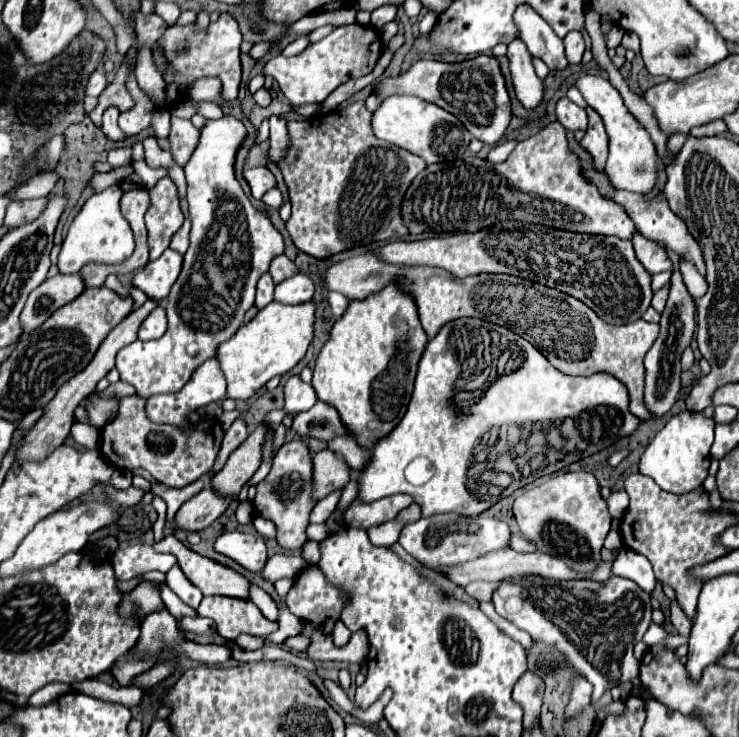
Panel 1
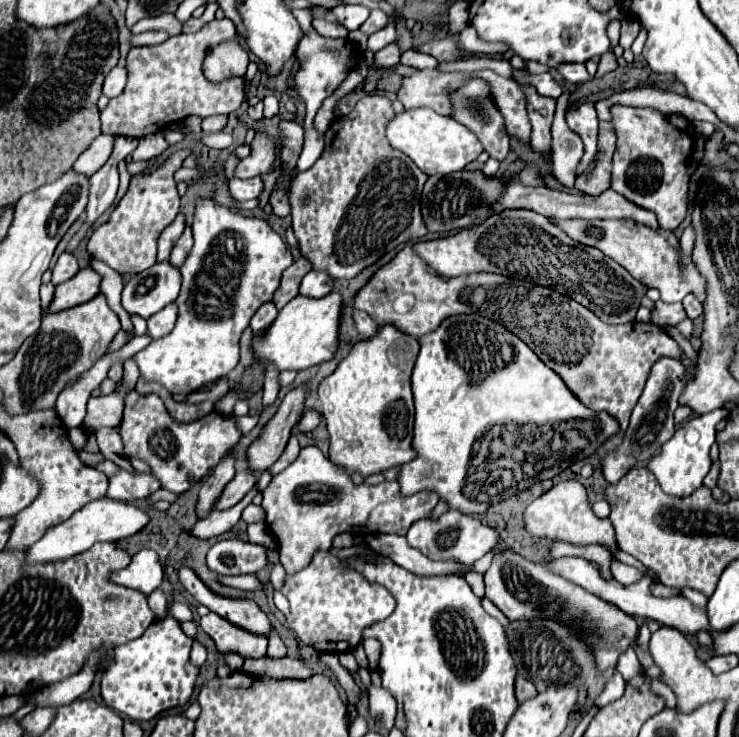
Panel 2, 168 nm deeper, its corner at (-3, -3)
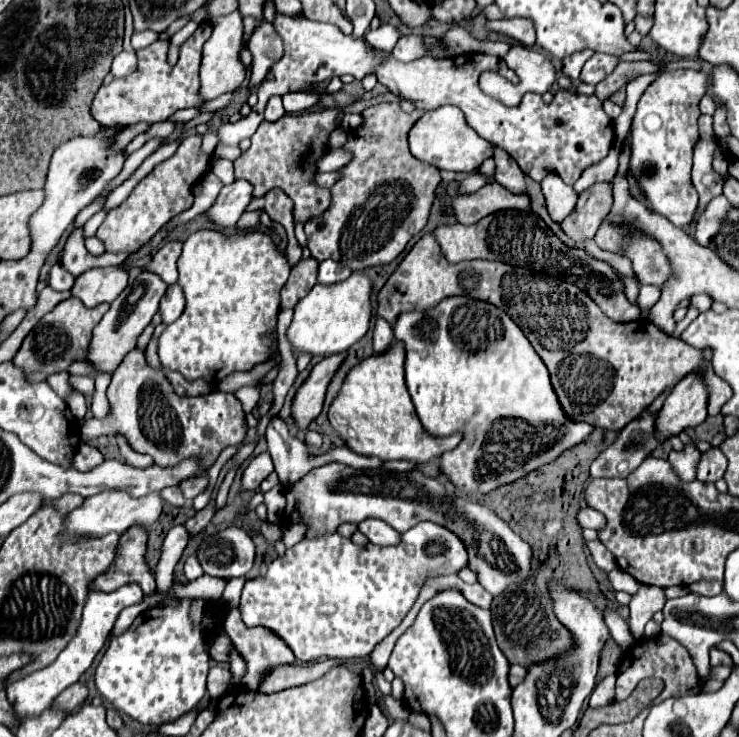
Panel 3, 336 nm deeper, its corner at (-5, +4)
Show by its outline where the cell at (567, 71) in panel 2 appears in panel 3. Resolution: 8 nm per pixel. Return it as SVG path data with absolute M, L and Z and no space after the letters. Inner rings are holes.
M594 53L594 57L582 67L580 79L584 83L596 85L598 81L602 81L614 67L616 67L618 59L614 59L612 55L602 55L602 53Z

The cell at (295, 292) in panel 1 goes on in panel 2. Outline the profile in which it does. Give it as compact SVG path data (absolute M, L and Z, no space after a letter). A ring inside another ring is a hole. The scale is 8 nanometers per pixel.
M310 270L300 284L300 294L310 296L310 298L322 298L330 294L332 288L334 288L334 278L328 272Z

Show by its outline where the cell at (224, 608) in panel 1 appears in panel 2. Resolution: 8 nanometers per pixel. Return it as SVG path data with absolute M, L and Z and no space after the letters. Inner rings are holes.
M214 612L204 616L200 620L200 626L214 640L220 654L236 652L244 660L248 660L248 658L256 660L266 654L266 638L264 636L256 636L246 630L240 630Z

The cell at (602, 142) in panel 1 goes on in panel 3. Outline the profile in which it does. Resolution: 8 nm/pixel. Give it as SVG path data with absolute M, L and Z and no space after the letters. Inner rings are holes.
M600 181L588 187L578 195L574 215L568 215L562 221L562 229L576 241L594 237L602 219L610 213L612 207L612 183Z

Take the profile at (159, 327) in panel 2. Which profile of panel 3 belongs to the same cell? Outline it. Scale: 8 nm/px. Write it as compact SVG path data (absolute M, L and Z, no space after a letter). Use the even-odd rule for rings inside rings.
M178 283L170 285L170 291L162 297L160 303L160 315L162 315L162 323L170 325L174 323L184 311L184 295L182 295L182 287Z

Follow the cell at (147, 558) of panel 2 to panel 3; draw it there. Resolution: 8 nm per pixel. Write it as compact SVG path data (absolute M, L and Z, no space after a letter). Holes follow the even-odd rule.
M126 583L122 587L118 587L116 591L112 593L106 593L106 591L90 591L88 595L88 601L86 601L86 607L84 607L84 615L82 615L82 623L78 627L78 635L68 643L68 647L58 655L58 659L40 669L40 671L34 671L30 673L28 677L16 681L16 683L10 683L6 685L6 693L8 693L8 701L12 705L12 711L20 721L28 719L28 717L36 717L40 715L44 709L50 707L52 699L58 697L66 687L70 687L72 683L76 683L80 679L80 675L92 665L96 653L104 647L108 635L110 635L110 627L114 625L118 613L128 607L128 605L136 605L144 599L144 593L142 589L138 587L138 583Z

